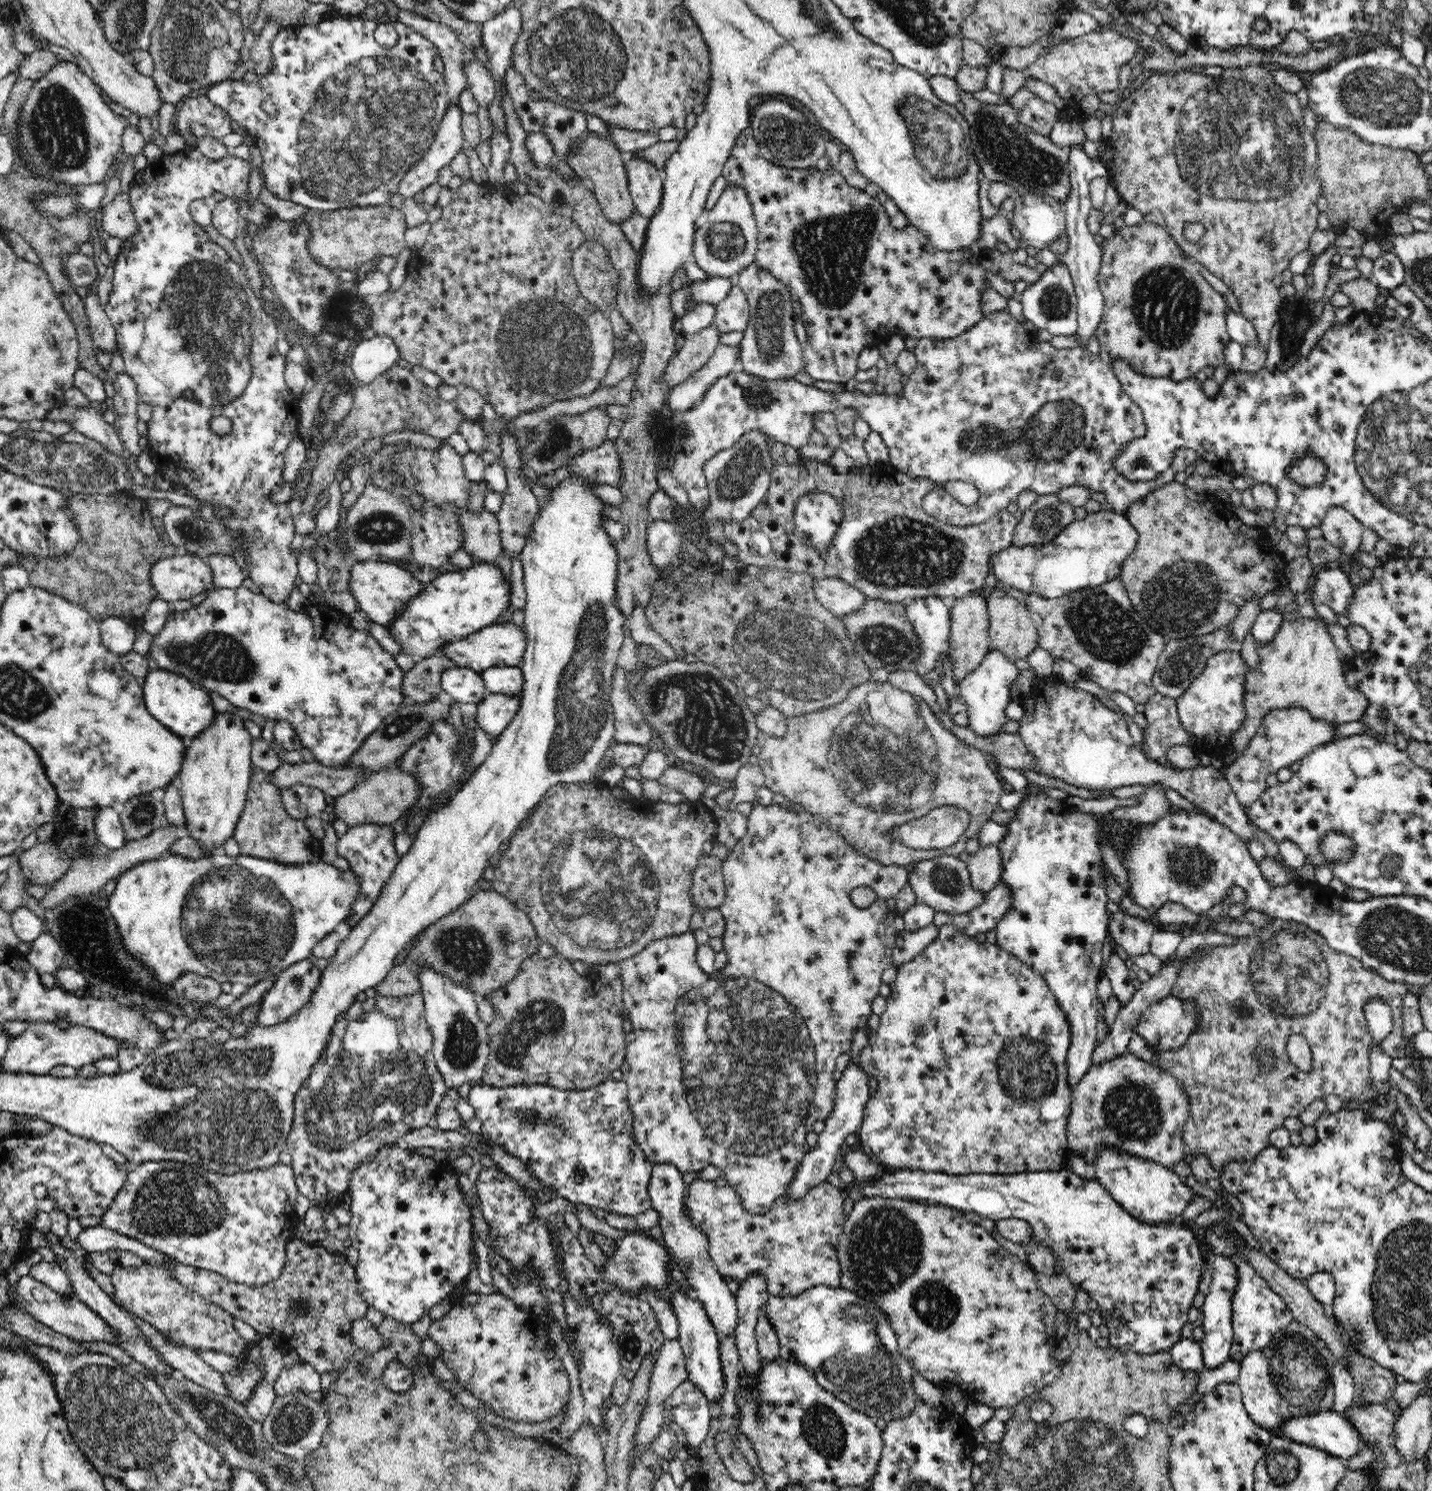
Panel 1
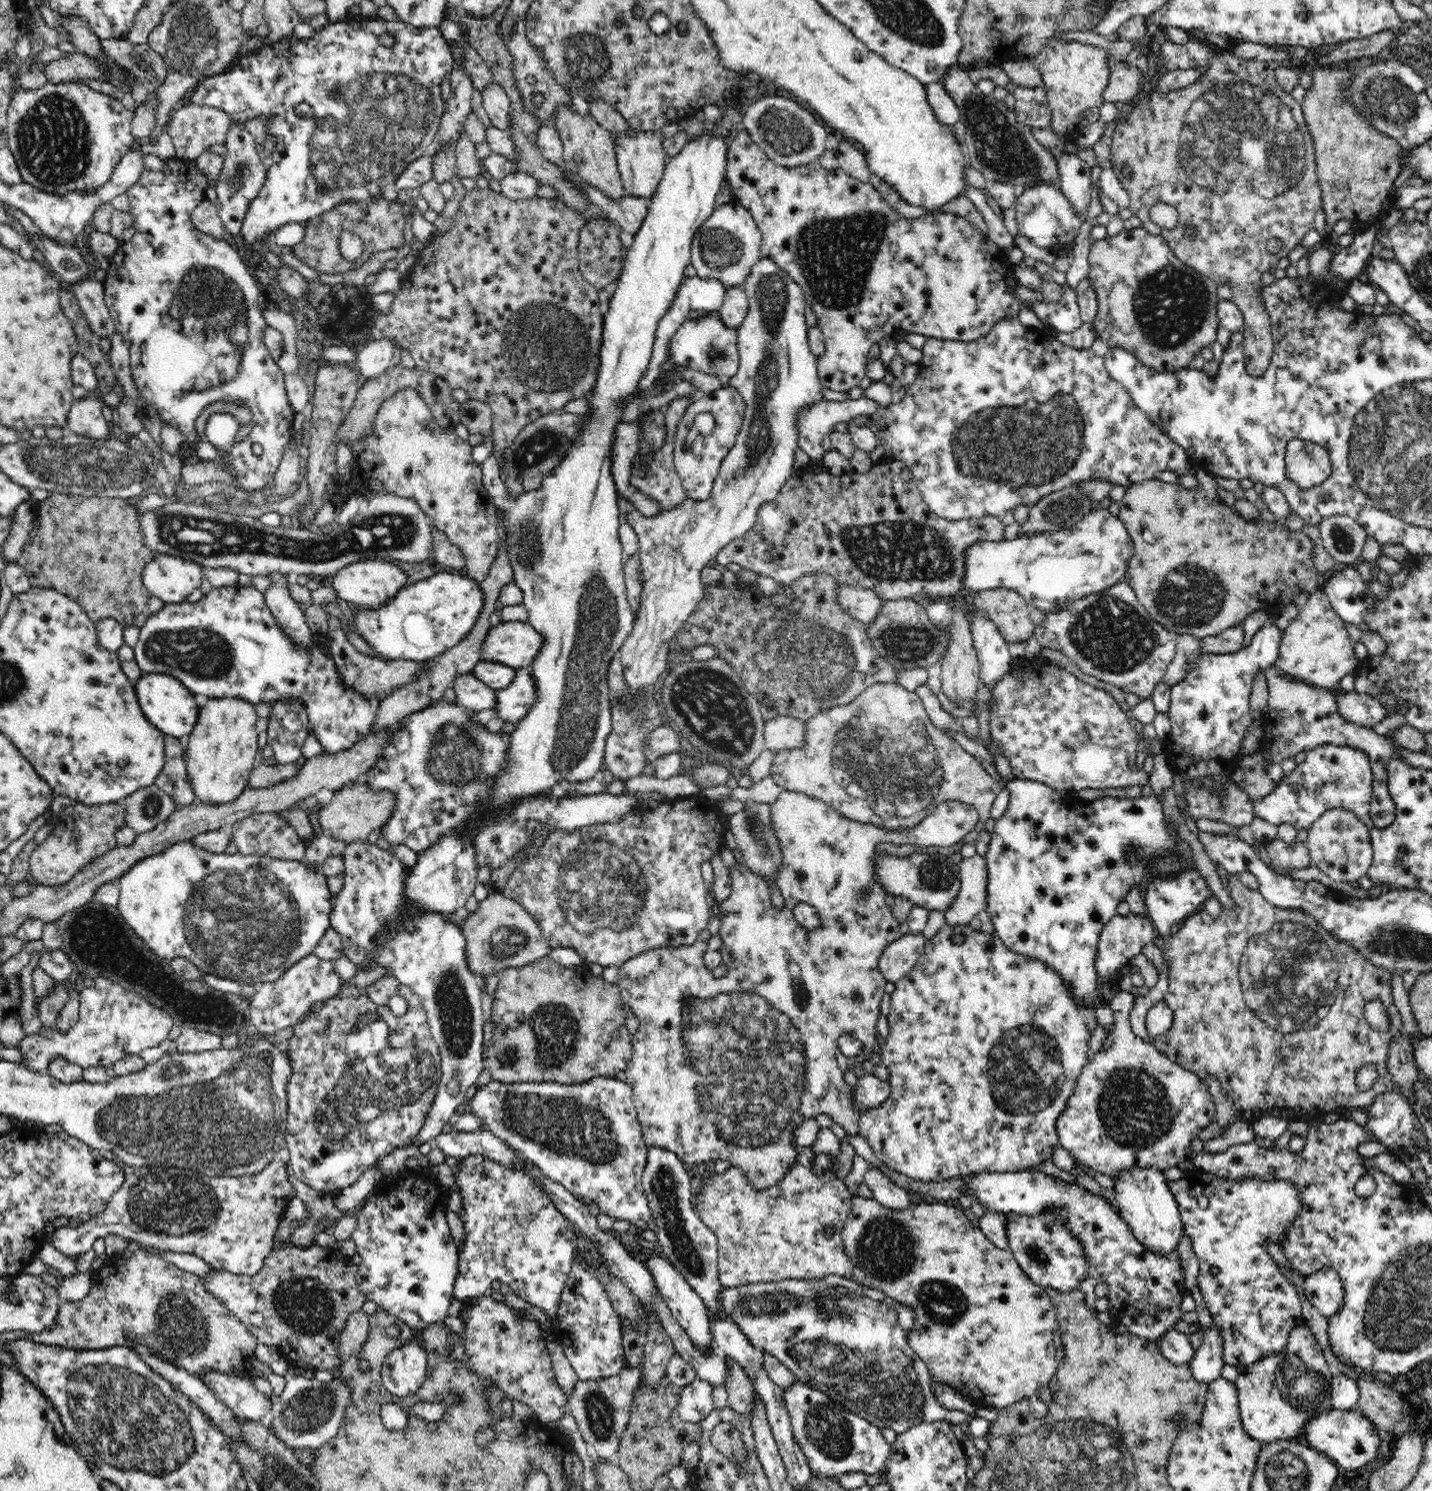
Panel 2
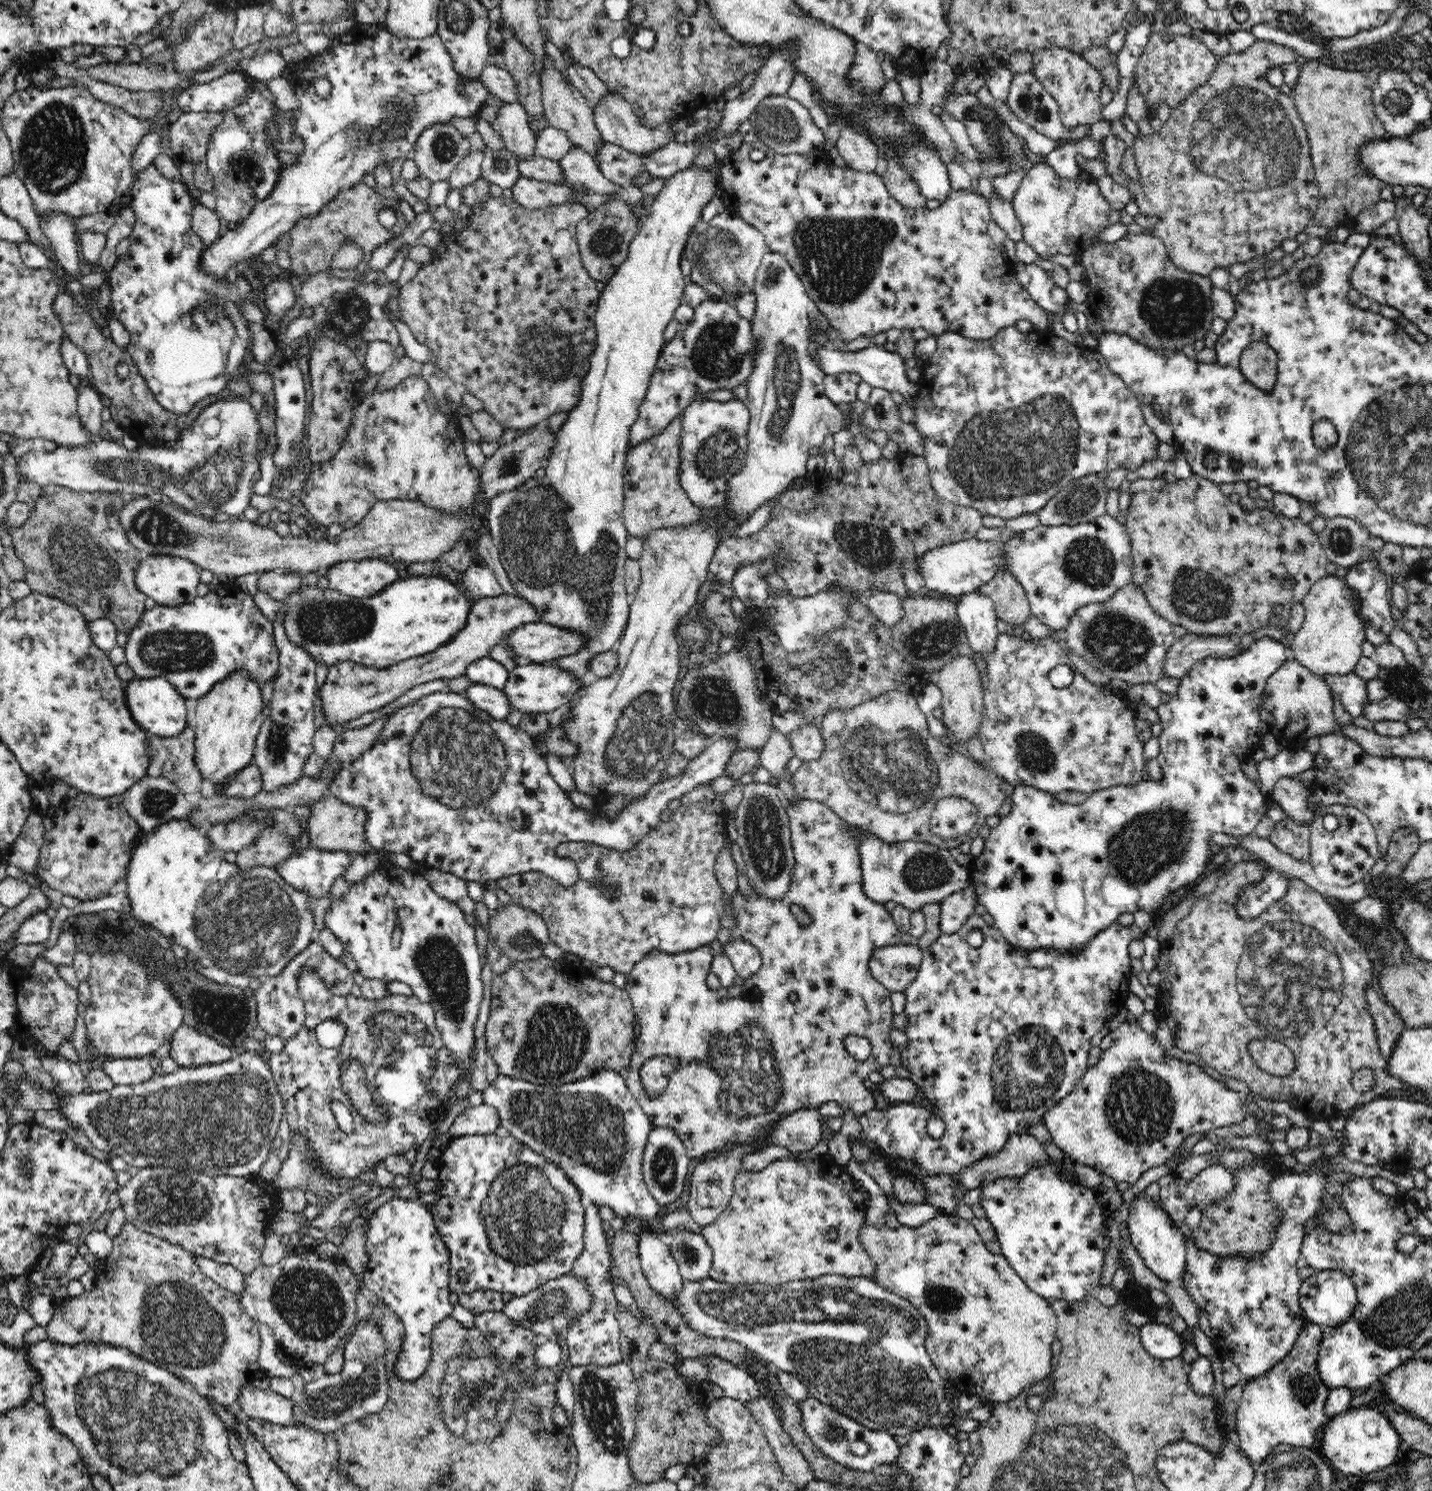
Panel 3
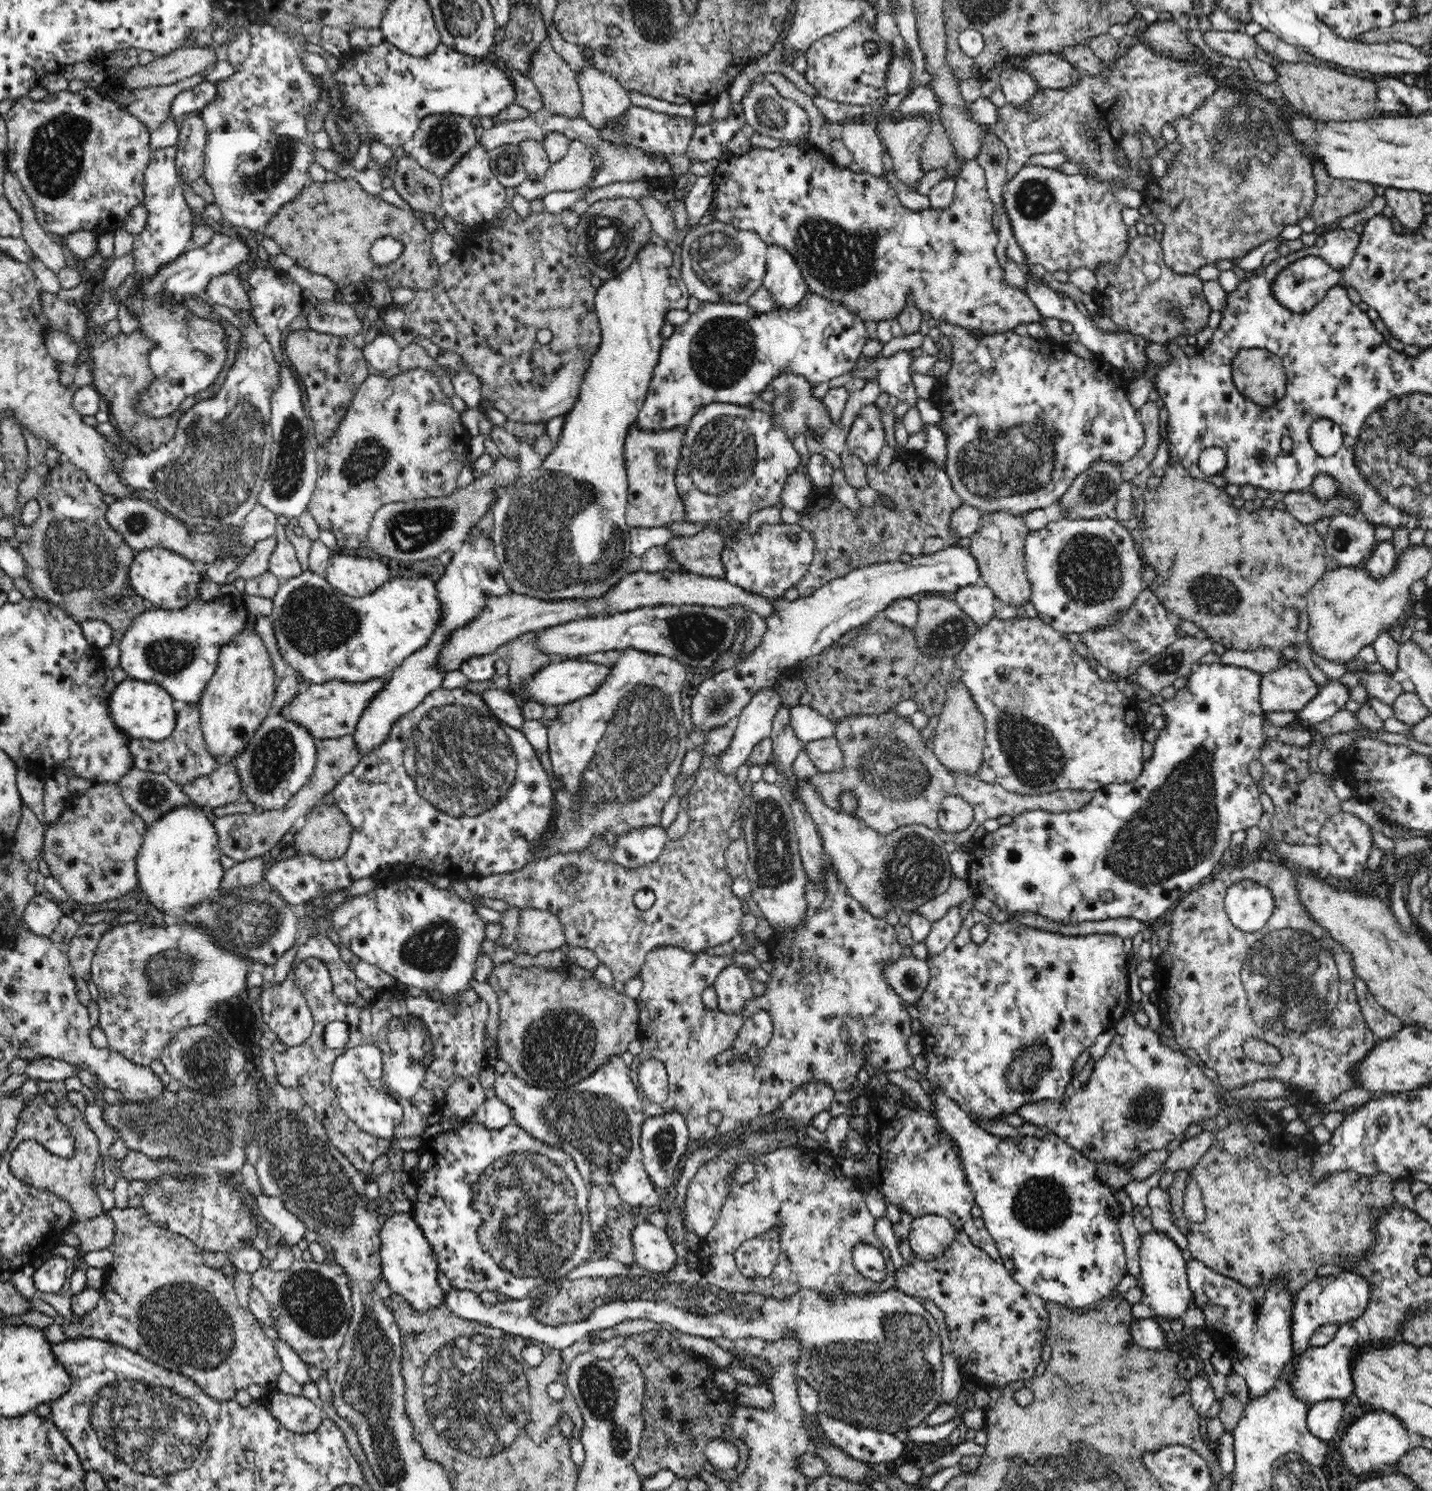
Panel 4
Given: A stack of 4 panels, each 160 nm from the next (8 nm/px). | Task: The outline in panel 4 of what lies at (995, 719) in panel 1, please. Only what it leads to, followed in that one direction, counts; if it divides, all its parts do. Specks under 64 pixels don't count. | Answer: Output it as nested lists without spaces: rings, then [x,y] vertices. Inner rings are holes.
[[[974,584],[960,588],[954,594],[954,600],[978,628],[985,627],[994,617],[997,608],[997,598],[994,592],[984,584]]]

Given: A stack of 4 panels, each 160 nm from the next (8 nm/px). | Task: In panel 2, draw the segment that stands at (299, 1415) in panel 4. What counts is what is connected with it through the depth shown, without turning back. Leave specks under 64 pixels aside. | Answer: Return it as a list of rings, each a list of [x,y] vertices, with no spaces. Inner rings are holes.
[[[203,1369],[197,1376],[239,1418],[258,1422],[272,1410],[272,1397],[258,1391],[250,1378],[209,1369]]]

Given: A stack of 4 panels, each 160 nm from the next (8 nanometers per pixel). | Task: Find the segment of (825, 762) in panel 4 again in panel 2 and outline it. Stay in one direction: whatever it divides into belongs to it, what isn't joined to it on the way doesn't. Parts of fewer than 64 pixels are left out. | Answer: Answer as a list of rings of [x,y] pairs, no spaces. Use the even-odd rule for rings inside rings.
[[[770,713],[764,724],[765,748],[786,750],[802,748],[806,742],[804,723],[797,718]]]

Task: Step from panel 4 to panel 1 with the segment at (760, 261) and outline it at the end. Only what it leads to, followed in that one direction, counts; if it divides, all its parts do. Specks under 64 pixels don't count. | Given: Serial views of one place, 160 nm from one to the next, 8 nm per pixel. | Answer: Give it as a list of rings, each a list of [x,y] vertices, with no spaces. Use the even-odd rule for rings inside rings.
[[[727,185],[715,206],[708,211],[706,222],[695,230],[693,253],[707,276],[735,280],[741,270],[755,262],[758,227],[746,191],[736,185]]]

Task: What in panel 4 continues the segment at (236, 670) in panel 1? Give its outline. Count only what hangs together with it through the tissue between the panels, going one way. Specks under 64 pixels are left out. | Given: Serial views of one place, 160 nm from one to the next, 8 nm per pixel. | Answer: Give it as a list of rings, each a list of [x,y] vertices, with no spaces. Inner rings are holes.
[[[242,595],[228,596],[226,600],[223,600],[223,596],[207,601],[196,598],[181,609],[170,610],[156,607],[145,610],[134,619],[134,624],[131,624],[120,638],[118,666],[128,673],[130,679],[162,685],[173,700],[199,703],[206,685],[216,670],[222,648],[233,642],[234,638],[238,638],[246,627],[252,627],[252,622],[253,618],[246,611]]]

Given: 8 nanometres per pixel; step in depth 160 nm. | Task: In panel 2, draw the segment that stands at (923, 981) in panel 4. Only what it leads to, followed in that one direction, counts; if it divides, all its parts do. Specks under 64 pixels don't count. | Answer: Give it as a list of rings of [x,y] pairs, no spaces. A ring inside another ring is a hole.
[[[908,932],[890,943],[878,959],[878,966],[884,978],[895,983],[902,976],[906,976],[906,972],[910,972],[920,960],[926,941],[923,933]]]

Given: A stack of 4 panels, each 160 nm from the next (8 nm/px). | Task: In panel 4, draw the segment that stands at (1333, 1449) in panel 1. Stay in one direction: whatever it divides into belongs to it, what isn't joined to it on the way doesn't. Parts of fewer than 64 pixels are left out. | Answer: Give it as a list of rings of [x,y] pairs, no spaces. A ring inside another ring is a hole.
[[[1376,1410],[1376,1412],[1370,1412],[1370,1414],[1362,1415],[1360,1420],[1356,1419],[1356,1422],[1352,1422],[1345,1433],[1341,1436],[1338,1442],[1338,1452],[1342,1456],[1342,1462],[1344,1466],[1354,1474],[1362,1474],[1362,1472],[1368,1473],[1368,1470],[1374,1470],[1374,1468],[1382,1468],[1386,1464],[1396,1464],[1410,1449],[1408,1443],[1410,1436],[1408,1436],[1407,1427],[1396,1416],[1386,1411]]]

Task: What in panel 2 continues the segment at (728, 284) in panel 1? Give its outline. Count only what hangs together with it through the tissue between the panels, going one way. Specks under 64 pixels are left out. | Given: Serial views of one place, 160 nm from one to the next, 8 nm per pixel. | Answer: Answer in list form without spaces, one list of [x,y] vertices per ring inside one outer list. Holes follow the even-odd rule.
[[[698,275],[694,277],[684,277],[676,296],[672,300],[671,308],[668,310],[668,313],[659,320],[658,326],[655,332],[654,344],[652,358],[649,362],[646,374],[640,379],[639,387],[637,388],[637,394],[633,401],[630,401],[627,406],[624,408],[624,414],[622,414],[622,422],[632,423],[639,417],[640,403],[642,400],[647,398],[646,392],[654,386],[656,378],[659,378],[662,374],[660,371],[660,366],[666,362],[666,352],[668,352],[668,346],[671,343],[671,338],[673,334],[680,328],[681,324],[688,319],[688,314],[692,311],[702,311],[706,313],[715,313],[722,307],[723,300],[726,296],[727,290],[726,284],[721,280],[714,279],[703,279]]]

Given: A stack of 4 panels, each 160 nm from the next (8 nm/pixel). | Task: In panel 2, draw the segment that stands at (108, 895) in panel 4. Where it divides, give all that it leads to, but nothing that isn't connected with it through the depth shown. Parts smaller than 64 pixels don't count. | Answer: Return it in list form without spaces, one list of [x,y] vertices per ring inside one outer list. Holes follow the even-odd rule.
[[[72,801],[64,810],[55,815],[62,822],[58,822],[58,827],[52,830],[52,834],[37,845],[30,855],[29,872],[36,884],[66,884],[83,865],[90,864],[98,856],[116,848],[118,844],[116,844],[114,832],[125,825],[124,816],[124,803],[121,802],[88,805]]]

